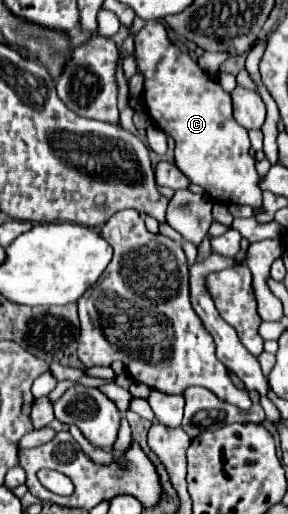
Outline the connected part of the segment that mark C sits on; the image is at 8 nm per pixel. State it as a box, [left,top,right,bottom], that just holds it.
[134,23,262,209]

